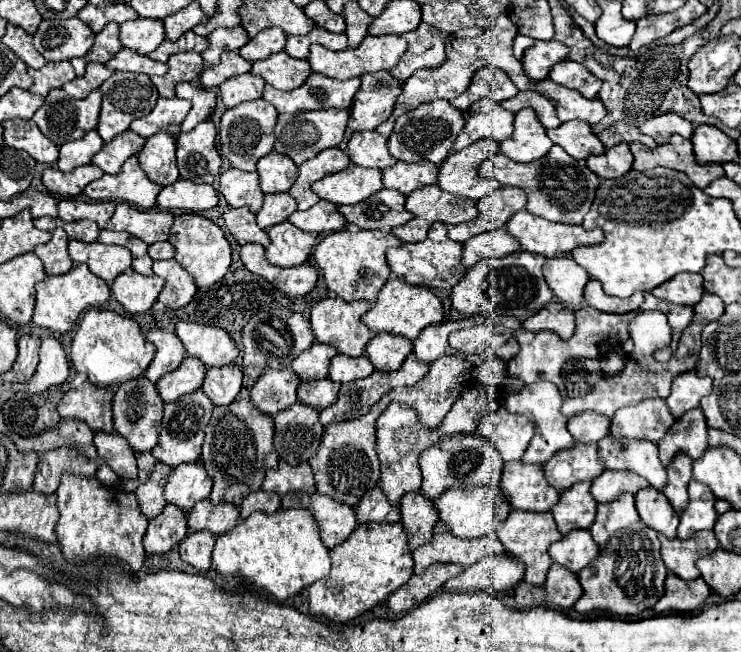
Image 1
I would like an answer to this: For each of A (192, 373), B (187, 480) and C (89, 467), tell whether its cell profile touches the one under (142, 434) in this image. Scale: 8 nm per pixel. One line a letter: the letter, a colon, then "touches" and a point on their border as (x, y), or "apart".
A: touches (159, 394)
B: apart
C: apart

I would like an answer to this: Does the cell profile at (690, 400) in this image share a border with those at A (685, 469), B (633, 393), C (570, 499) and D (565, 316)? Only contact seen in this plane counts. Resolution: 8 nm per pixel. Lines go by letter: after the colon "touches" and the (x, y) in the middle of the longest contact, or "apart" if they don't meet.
A: apart
B: touches (674, 378)
C: apart
D: apart

